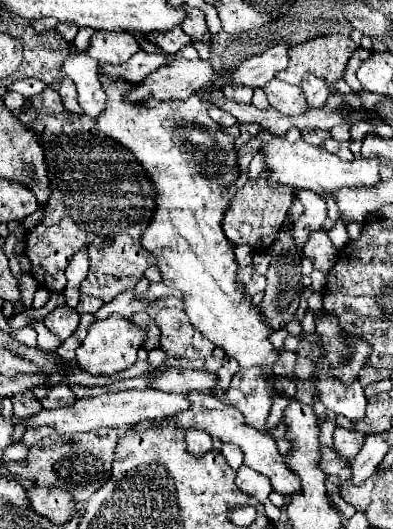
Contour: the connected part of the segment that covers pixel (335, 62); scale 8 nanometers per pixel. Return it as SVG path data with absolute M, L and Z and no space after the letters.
M326 34L306 40L290 48L290 66L276 76L288 84L300 84L302 76L312 72L324 78L328 86L334 86L356 48L356 42L348 34Z

